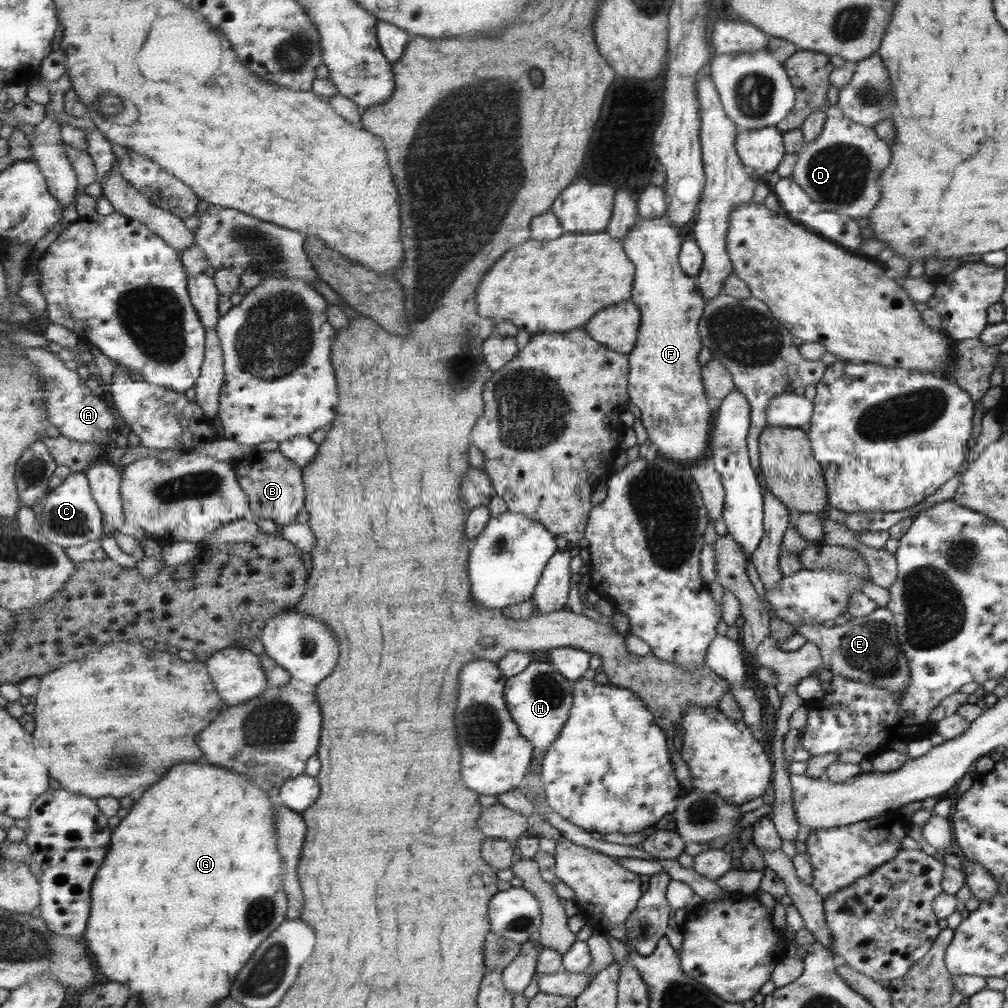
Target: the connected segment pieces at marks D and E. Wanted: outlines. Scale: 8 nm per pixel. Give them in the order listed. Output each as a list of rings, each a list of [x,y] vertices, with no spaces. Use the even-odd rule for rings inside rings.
[[[837,105],[827,106],[825,115],[823,129],[818,140],[806,145],[802,151],[797,153],[798,160],[791,177],[808,193],[808,197],[812,201],[824,206],[828,212],[834,212],[857,220],[866,218],[882,198],[878,180],[880,180],[880,174],[890,164],[890,158],[892,158],[890,146],[886,144],[887,141],[882,140],[877,135],[873,128],[853,121]]]
[[[879,607],[872,614],[854,617],[842,625],[800,625],[795,633],[802,634],[807,642],[818,646],[823,658],[823,666],[829,668],[834,676],[845,677],[872,684],[890,693],[904,694],[910,681],[909,666],[898,640],[896,623],[888,607]]]

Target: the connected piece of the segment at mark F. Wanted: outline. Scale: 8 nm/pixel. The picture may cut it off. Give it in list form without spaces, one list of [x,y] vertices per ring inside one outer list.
[[[664,216],[656,219],[636,219],[630,232],[624,236],[625,252],[636,266],[636,282],[633,283],[632,301],[641,309],[641,328],[637,344],[630,351],[629,393],[630,400],[640,408],[641,421],[649,439],[658,447],[659,457],[694,464],[709,454],[710,434],[715,412],[710,407],[708,393],[702,381],[700,352],[703,349],[699,322],[707,303],[695,278],[681,268],[680,252],[683,240]]]

